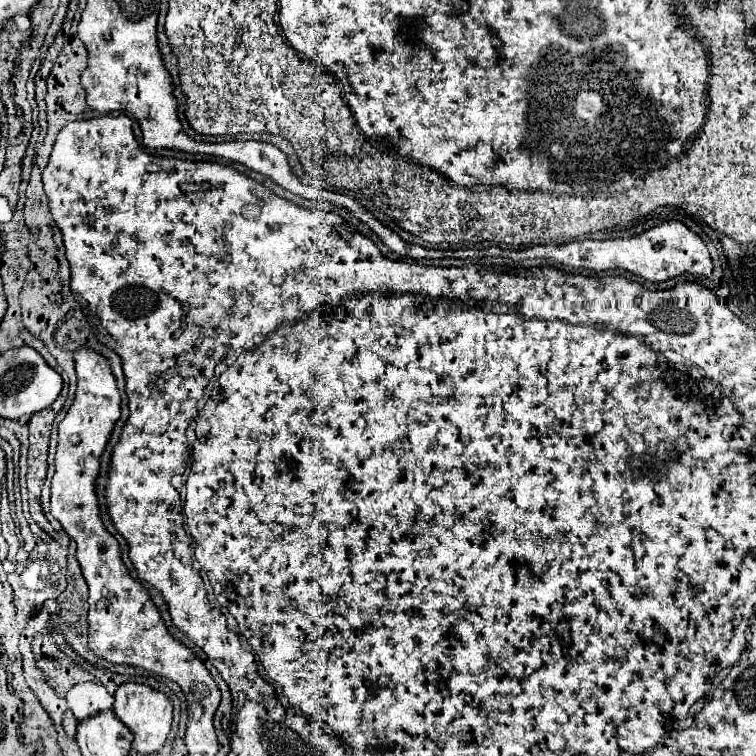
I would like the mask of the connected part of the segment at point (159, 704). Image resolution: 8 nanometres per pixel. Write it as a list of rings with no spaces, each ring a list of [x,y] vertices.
[[[124,683],[114,693],[114,713],[134,735],[132,751],[136,751],[140,755],[148,755],[148,753],[156,753],[162,749],[162,745],[170,733],[170,725],[172,725],[172,703],[164,693],[160,693],[148,685]]]

